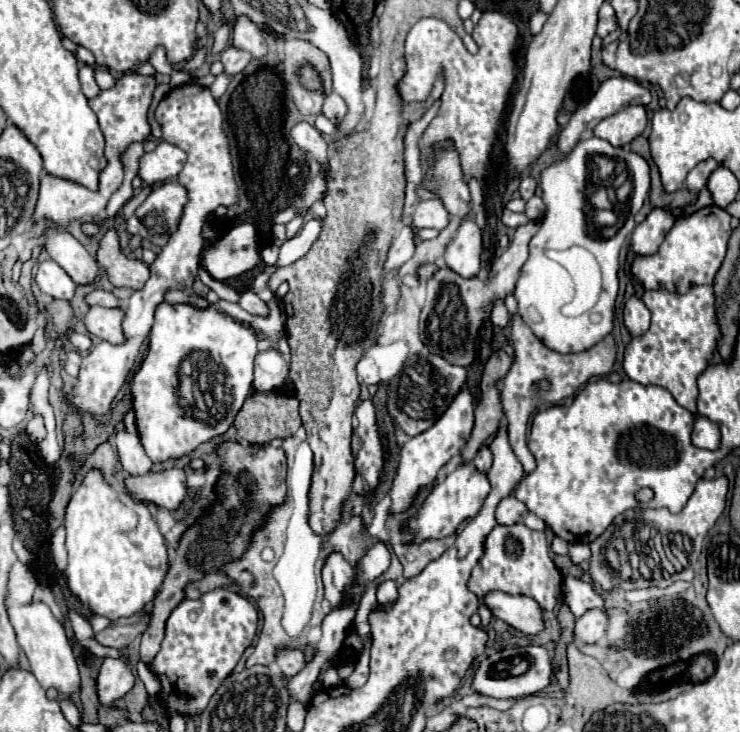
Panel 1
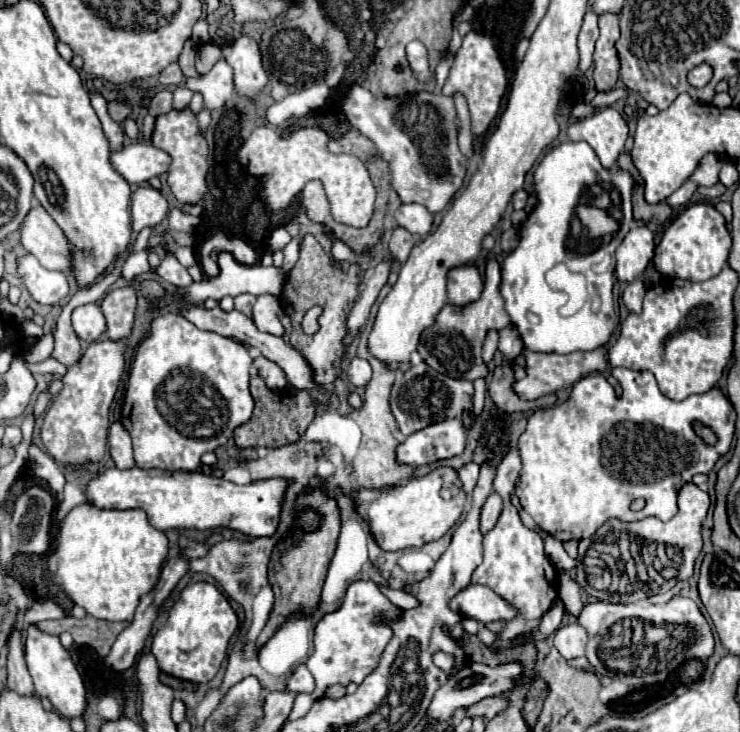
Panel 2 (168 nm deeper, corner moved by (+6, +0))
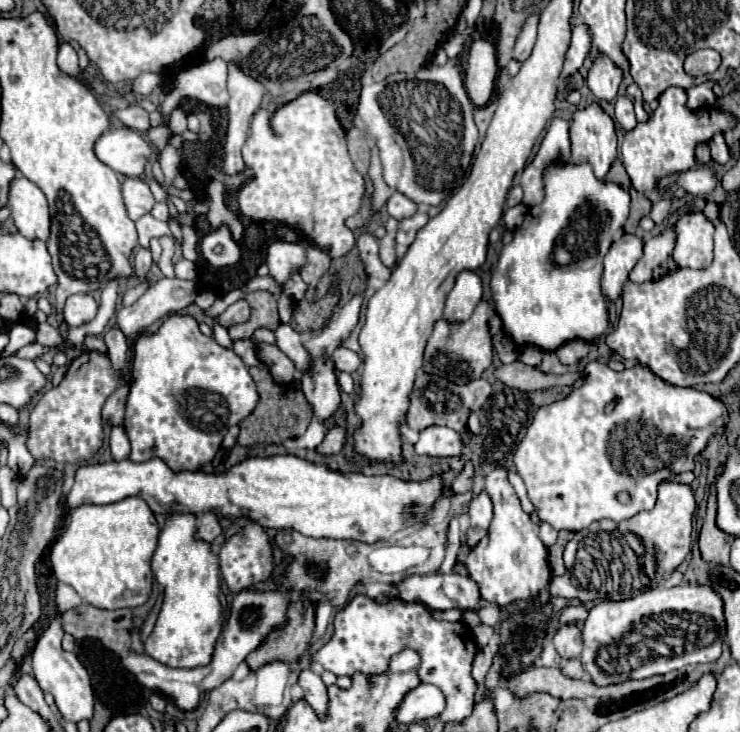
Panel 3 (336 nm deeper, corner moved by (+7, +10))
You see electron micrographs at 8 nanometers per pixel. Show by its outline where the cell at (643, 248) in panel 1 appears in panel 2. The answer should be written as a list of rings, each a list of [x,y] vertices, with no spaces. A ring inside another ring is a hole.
[[[647,225],[633,227],[615,251],[617,279],[629,283],[635,281],[653,259],[653,249],[655,249],[653,231]]]

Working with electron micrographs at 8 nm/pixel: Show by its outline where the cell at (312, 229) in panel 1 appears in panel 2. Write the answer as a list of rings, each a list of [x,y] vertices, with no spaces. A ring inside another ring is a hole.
[[[227,251],[219,253],[219,267],[221,267],[221,273],[217,277],[211,277],[211,279],[205,277],[203,281],[193,283],[187,289],[181,289],[179,295],[173,295],[173,297],[175,299],[181,297],[181,299],[177,299],[179,303],[195,303],[195,305],[201,305],[209,297],[215,299],[215,301],[219,301],[225,295],[237,297],[241,293],[251,293],[251,295],[271,293],[271,295],[277,297],[283,291],[283,283],[285,283],[285,271],[283,271],[283,267],[275,267],[275,265],[271,265],[271,267],[265,267],[265,265],[241,265]]]

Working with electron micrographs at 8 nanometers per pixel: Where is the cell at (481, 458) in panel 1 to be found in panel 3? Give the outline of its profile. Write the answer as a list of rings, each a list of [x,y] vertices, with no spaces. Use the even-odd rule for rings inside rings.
[[[466,463],[464,471],[454,479],[452,491],[454,491],[456,495],[470,491],[470,489],[472,489],[472,475],[474,475],[474,467],[472,467],[472,463]]]

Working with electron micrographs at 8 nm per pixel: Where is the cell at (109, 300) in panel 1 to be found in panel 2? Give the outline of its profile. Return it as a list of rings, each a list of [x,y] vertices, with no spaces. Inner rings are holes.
[[[127,285],[123,289],[113,289],[101,301],[101,311],[107,319],[109,339],[127,339],[133,329],[137,291]]]

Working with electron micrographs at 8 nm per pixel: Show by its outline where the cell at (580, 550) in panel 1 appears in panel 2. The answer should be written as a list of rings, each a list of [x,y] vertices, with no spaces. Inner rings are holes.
[[[563,571],[561,573],[561,585],[559,585],[559,599],[563,601],[565,609],[571,613],[571,615],[579,615],[581,607],[583,607],[583,601],[581,601],[581,589],[577,585],[577,581],[567,573]]]

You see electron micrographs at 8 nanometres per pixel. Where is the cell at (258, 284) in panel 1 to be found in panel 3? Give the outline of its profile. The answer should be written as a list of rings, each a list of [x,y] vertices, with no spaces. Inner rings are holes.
[[[244,299],[232,303],[222,315],[218,315],[218,323],[226,329],[230,329],[232,325],[238,325],[238,323],[246,323],[250,317],[250,307]]]

